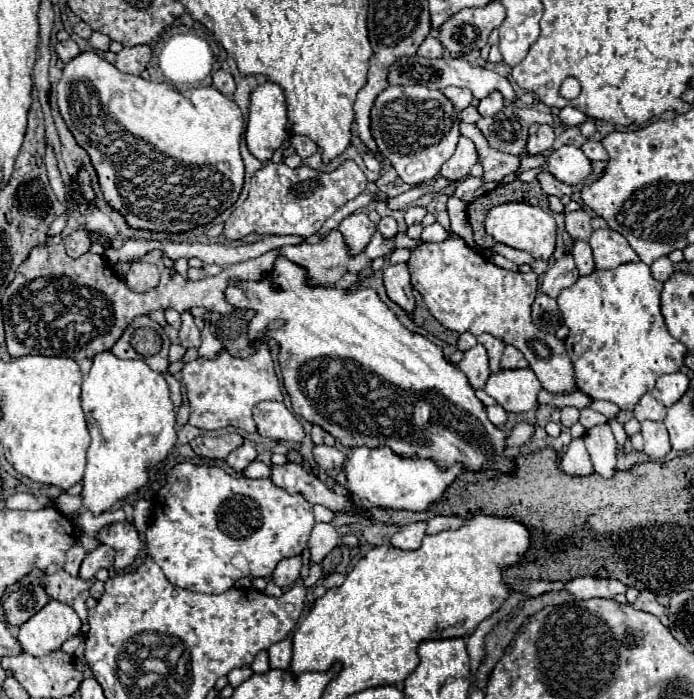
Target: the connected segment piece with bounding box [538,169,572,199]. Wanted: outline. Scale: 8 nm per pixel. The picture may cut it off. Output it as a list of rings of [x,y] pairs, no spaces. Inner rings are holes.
[[[546,169],[538,175],[538,181],[540,181],[542,189],[544,189],[548,195],[556,195],[558,199],[562,199],[564,195],[572,197],[572,187],[566,185],[566,183],[562,183],[562,181],[558,181],[556,177],[552,177]]]

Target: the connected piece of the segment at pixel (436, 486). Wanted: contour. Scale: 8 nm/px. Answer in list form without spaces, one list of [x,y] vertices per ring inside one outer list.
[[[356,447],[346,461],[346,479],[352,495],[370,501],[374,507],[394,509],[394,511],[426,511],[430,503],[440,499],[446,487],[464,471],[462,465],[452,465],[440,471],[430,459],[400,457],[390,447]]]

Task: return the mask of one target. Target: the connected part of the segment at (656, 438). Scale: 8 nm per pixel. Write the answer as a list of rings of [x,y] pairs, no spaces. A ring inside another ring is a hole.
[[[644,421],[642,435],[646,441],[644,453],[650,459],[664,459],[666,453],[672,449],[670,439],[668,439],[668,431],[666,431],[664,423],[660,423],[660,421]]]

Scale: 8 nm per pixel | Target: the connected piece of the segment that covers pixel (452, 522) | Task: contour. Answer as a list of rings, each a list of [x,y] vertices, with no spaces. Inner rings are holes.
[[[432,517],[428,521],[426,533],[440,533],[440,531],[448,531],[448,529],[460,529],[462,525],[464,525],[464,519],[460,519],[460,517]]]

